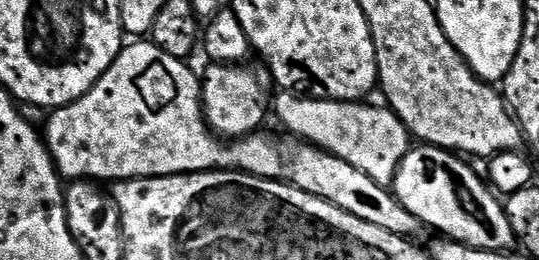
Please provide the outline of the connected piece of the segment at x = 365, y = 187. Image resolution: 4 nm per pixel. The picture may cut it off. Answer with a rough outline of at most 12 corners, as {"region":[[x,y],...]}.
{"region":[[125,44],[42,136],[69,182],[239,171],[399,237],[426,226],[358,167],[264,131],[229,141],[202,81]]}

